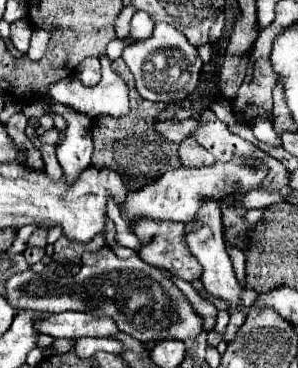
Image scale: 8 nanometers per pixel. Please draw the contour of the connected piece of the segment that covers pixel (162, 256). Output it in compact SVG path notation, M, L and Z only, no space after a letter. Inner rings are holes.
M141 218L139 222L135 222L135 226L131 226L131 232L141 240L141 248L139 248L139 256L143 262L167 270L177 278L183 278L185 282L193 282L193 280L201 280L203 268L199 266L197 258L187 250L187 244L183 242L183 224L181 222L159 222L153 218Z

